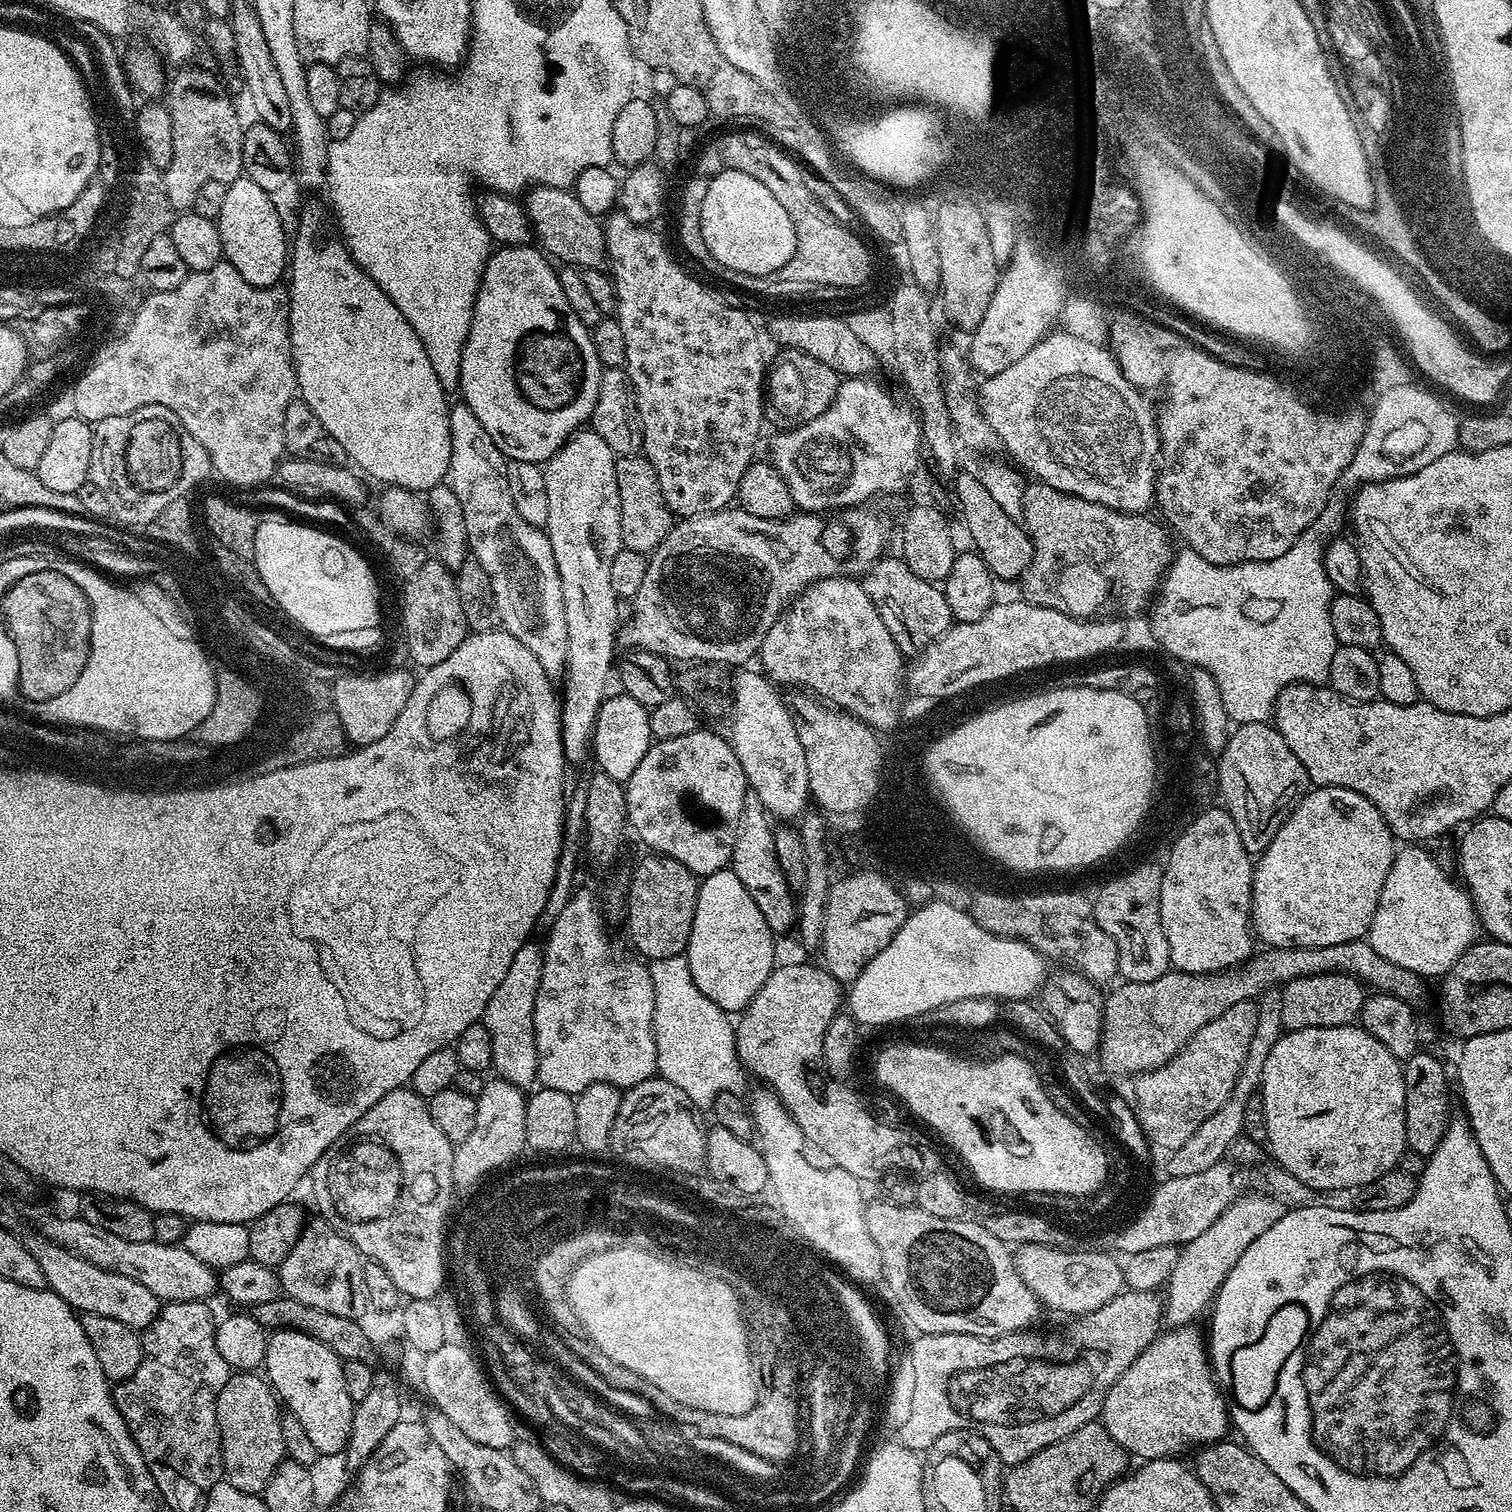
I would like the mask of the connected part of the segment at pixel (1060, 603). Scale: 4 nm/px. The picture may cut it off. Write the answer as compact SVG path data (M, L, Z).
M1029 483L1022 498L1022 523L1032 539L1032 557L1030 566L1018 581L1018 587L1024 591L1021 592L1023 599L1029 604L1046 606L1067 616L1081 618L1095 617L1103 613L1100 611L1107 604L1112 603L1116 603L1124 612L1136 612L1144 607L1147 609L1174 555L1165 525L1155 524L1150 517L1148 514L1119 512L1110 506L1054 490L1054 486Z

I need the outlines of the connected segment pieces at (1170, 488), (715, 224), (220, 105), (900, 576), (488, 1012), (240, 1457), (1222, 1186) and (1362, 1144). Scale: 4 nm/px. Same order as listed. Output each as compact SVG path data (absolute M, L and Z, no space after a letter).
M1184 348L1181 352L1174 353L1168 360L1168 373L1165 376L1163 373L1162 376L1164 401L1160 404L1160 412L1158 408L1154 416L1156 430L1160 436L1155 507L1160 507L1167 527L1173 533L1176 531L1184 539L1183 543L1187 547L1193 548L1211 564L1244 564L1247 560L1269 560L1278 558L1278 554L1286 554L1286 550L1294 546L1296 539L1316 521L1318 514L1322 514L1322 510L1328 505L1328 497L1337 487L1341 474L1354 458L1362 442L1366 423L1366 416L1362 413L1338 413L1334 418L1318 418L1315 408L1295 404L1287 392L1280 391L1275 375L1264 370L1243 367L1235 368L1224 360L1215 360L1210 353L1203 352L1200 348Z
M726 169L710 180L702 201L701 226L714 258L742 274L770 274L786 266L794 254L795 230L790 217L757 178L741 170Z
M193 66L177 69L169 81L166 103L170 122L174 126L174 158L164 172L166 198L173 210L191 209L198 190L206 182L222 182L230 185L242 175L242 138L245 125L224 92L218 92L217 80L208 72Z
M903 558L888 559L877 560L864 573L862 583L870 602L874 602L878 614L882 614L882 622L886 622L890 638L894 638L901 652L919 654L927 644L933 644L945 630L952 627L954 621L950 606L946 606L943 591L937 585L918 578Z
M535 942L524 944L522 950L514 954L514 962L510 962L506 978L499 983L482 1017L490 1034L490 1046L494 1046L492 1068L495 1075L523 1090L531 1089L537 1083L538 1046L534 1030L534 1002L538 998L538 982L542 982L543 965L543 947Z
M236 1372L222 1386L216 1399L220 1445L224 1463L223 1479L246 1494L263 1493L266 1482L286 1458L282 1438L282 1404L272 1385L256 1372Z
M1221 1162L1210 1166L1210 1170L1201 1170L1199 1174L1186 1174L1164 1178L1164 1181L1152 1192L1148 1205L1141 1207L1131 1217L1128 1224L1123 1225L1115 1233L1111 1247L1125 1257L1138 1254L1138 1250L1154 1250L1154 1246L1183 1246L1188 1244L1202 1230L1210 1230L1214 1222L1241 1195L1244 1176L1229 1162Z
M1352 1024L1330 1026L1329 1028L1307 1028L1306 1030L1285 1031L1284 1035L1274 1042L1274 1050L1266 1057L1266 1066L1262 1070L1259 1096L1264 1099L1264 1121L1266 1122L1266 1145L1279 1167L1285 1168L1298 1182L1306 1182L1313 1193L1340 1192L1343 1188L1355 1190L1366 1186L1366 1182L1374 1182L1374 1178L1382 1178L1382 1174L1393 1171L1400 1163L1400 1156L1406 1151L1406 1086L1401 1061L1396 1059L1378 1038L1374 1038L1367 1030Z

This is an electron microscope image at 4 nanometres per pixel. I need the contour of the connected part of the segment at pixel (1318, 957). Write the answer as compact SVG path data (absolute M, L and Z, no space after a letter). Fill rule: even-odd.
M1367 939L1342 942L1338 946L1265 947L1260 951L1225 972L1199 976L1170 970L1162 974L1162 978L1154 978L1154 982L1121 983L1121 988L1114 989L1102 1000L1104 1023L1100 1030L1098 1049L1101 1066L1112 1076L1129 1078L1161 1068L1188 1045L1198 1030L1214 1022L1214 1018L1226 1014L1230 1006L1247 1000L1255 1001L1266 990L1280 988L1307 976L1341 972L1369 989L1388 992L1410 1005L1415 1005L1416 1000L1424 996L1425 981L1422 977L1410 970L1402 970L1402 966L1394 966L1394 962L1386 962L1382 954L1368 945Z

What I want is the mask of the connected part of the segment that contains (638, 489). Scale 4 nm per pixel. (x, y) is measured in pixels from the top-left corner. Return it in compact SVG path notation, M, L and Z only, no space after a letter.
M643 454L619 457L616 473L622 514L622 545L651 554L664 541L674 523L670 506L666 506L666 498L662 498L662 486L658 486L658 474L654 474L654 466L650 466L647 456Z

